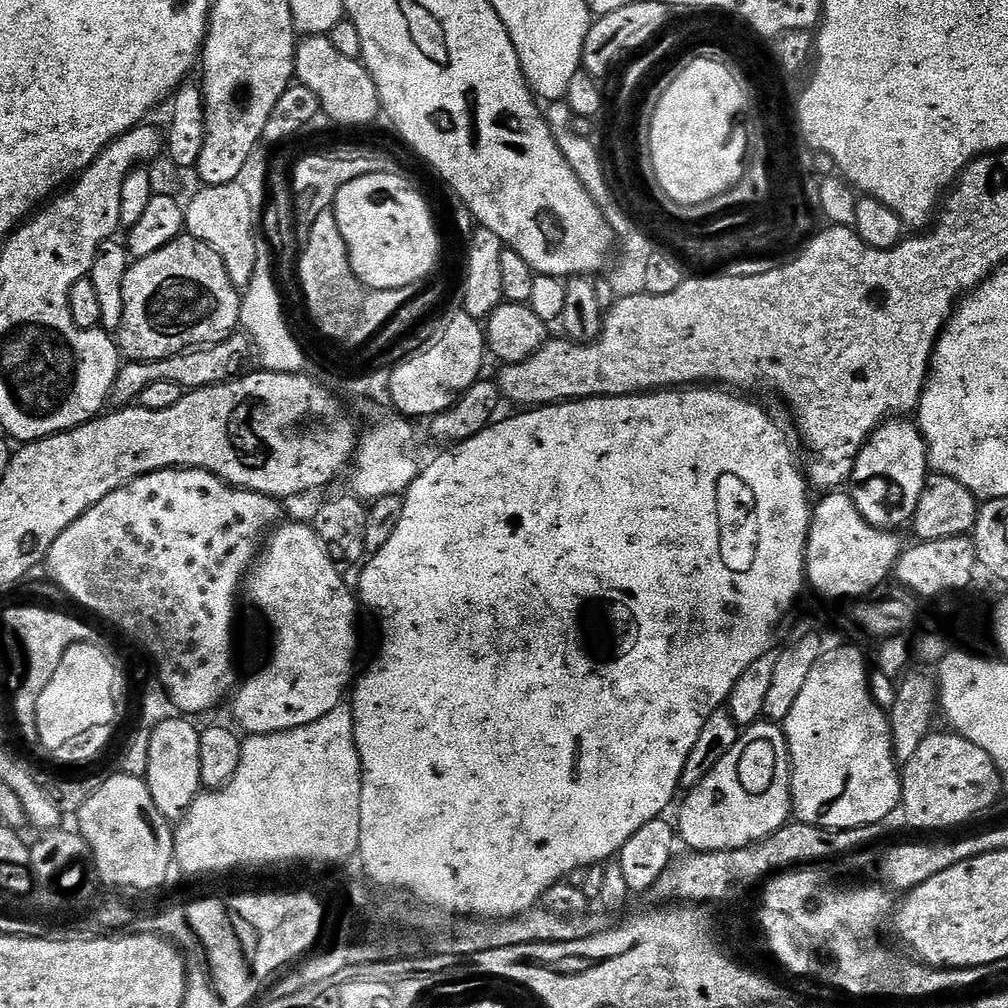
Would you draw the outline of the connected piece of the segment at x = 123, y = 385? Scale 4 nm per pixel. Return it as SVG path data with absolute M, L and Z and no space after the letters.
M233 334L222 342L189 348L186 352L179 352L165 360L137 360L123 365L116 379L114 389L115 403L120 406L128 406L133 403L150 386L150 382L174 382L185 390L209 388L219 384L227 384L230 380L239 380L249 371L248 363L254 360L254 348L247 335Z

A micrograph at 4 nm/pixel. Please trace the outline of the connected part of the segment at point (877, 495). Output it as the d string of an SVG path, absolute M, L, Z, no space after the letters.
M904 418L899 422L885 422L873 432L858 458L854 462L852 477L846 485L847 495L852 497L860 517L870 526L885 530L900 530L900 527L911 525L914 510L918 510L918 498L922 498L924 483L930 475L928 463L928 444L924 441L919 427L911 424L911 419Z

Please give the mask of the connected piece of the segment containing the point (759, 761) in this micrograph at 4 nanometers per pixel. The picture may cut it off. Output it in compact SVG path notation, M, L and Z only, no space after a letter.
M757 722L751 724L749 728L741 731L740 737L734 742L734 746L730 746L730 751L724 755L722 762L718 762L718 766L714 766L714 770L710 770L710 774L706 774L706 778L702 778L702 782L698 782L698 786L687 789L684 801L681 799L680 804L680 824L678 823L678 836L688 850L692 852L721 852L722 850L738 850L745 848L748 844L756 844L760 840L765 840L770 834L774 834L783 824L789 823L790 817L793 815L792 810L792 761L788 759L788 740L784 737L784 729L779 723Z

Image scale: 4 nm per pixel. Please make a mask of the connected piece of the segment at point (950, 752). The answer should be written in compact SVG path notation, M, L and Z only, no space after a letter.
M952 730L933 731L932 735L918 746L914 758L902 765L900 773L900 808L904 812L904 820L912 828L921 828L928 832L931 828L956 828L967 820L984 812L999 796L1002 796L999 770L990 754L976 746L974 742L957 735Z

